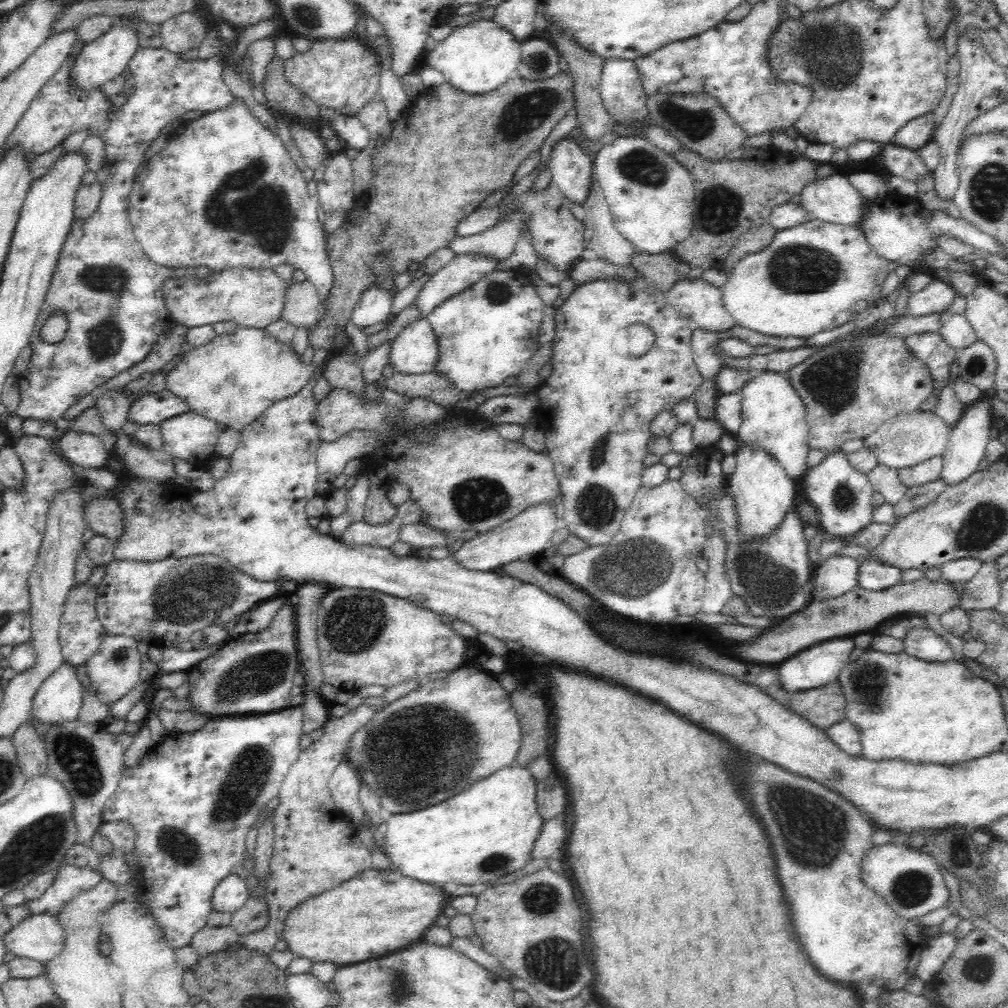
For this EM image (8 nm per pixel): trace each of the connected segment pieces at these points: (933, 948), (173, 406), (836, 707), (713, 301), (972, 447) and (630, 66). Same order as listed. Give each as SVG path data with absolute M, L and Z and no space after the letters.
M954 931L940 932L935 937L927 937L928 946L920 954L920 965L917 969L918 978L926 984L934 982L940 970L944 967L945 960L953 953L958 942Z
M167 388L162 392L140 395L127 412L127 420L137 425L159 425L163 420L188 411L188 405Z
M838 680L790 695L790 710L820 730L844 720L846 707L847 699Z
M702 277L680 278L665 295L680 315L707 331L726 330L736 325L723 307L720 287Z
M993 390L983 391L982 395L971 404L965 406L961 417L951 427L950 438L942 454L944 466L940 472L940 479L944 479L949 485L960 482L975 473L976 467L985 457L986 446L990 442L990 430L992 430L992 400L996 398Z
M607 58L603 61L600 95L612 119L622 124L648 115L647 96L633 60Z

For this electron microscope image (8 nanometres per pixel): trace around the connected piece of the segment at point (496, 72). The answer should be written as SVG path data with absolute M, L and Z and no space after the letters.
M487 17L453 30L434 50L424 54L423 63L442 72L446 81L462 92L490 92L516 74L522 60L521 43L504 26Z

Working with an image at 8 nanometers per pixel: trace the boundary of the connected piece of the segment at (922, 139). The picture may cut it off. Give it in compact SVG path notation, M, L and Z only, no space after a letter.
M928 112L924 116L907 122L891 139L891 142L916 151L933 139L934 113Z

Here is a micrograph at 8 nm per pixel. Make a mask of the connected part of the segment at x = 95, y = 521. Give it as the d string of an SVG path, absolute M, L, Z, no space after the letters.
M116 498L98 499L92 501L88 506L84 505L84 519L86 519L86 526L90 527L95 534L107 536L114 542L120 540L120 536L124 536L124 532L126 532L126 521L124 521L126 515L124 515L124 509Z

